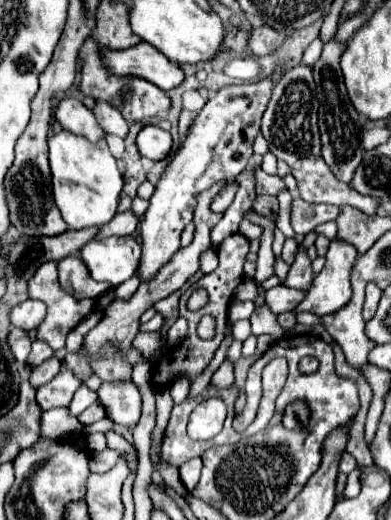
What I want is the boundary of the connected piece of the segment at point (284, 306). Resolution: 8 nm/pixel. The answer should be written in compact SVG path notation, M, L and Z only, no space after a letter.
M277 285L273 289L269 289L265 293L265 303L269 305L269 309L273 313L285 313L285 311L293 311L299 301L303 301L303 297L307 295L307 291L299 291L299 289L289 289L285 285Z

